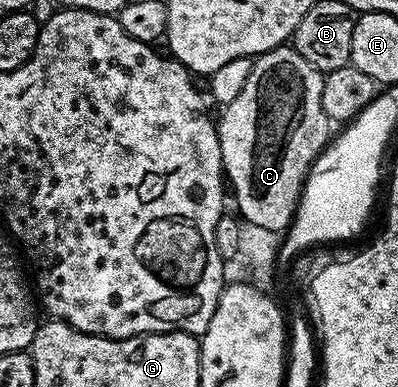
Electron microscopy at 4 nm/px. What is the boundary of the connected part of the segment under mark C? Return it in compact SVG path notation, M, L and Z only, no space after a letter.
M285 43L253 60L246 87L234 103L223 106L224 114L218 117L220 150L226 181L231 192L236 192L243 220L270 227L270 231L284 231L291 226L304 182L330 141L330 122L322 107L323 86L320 70Z

